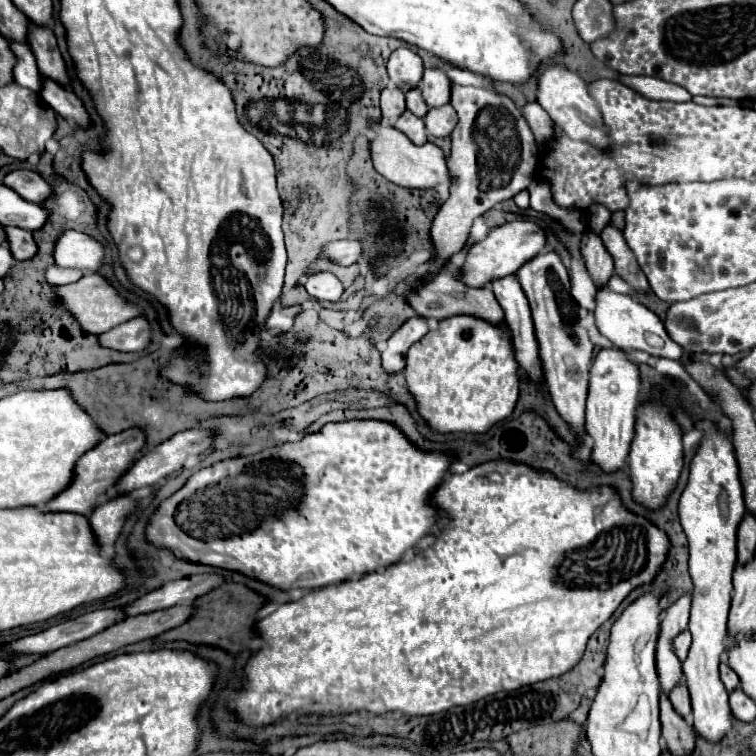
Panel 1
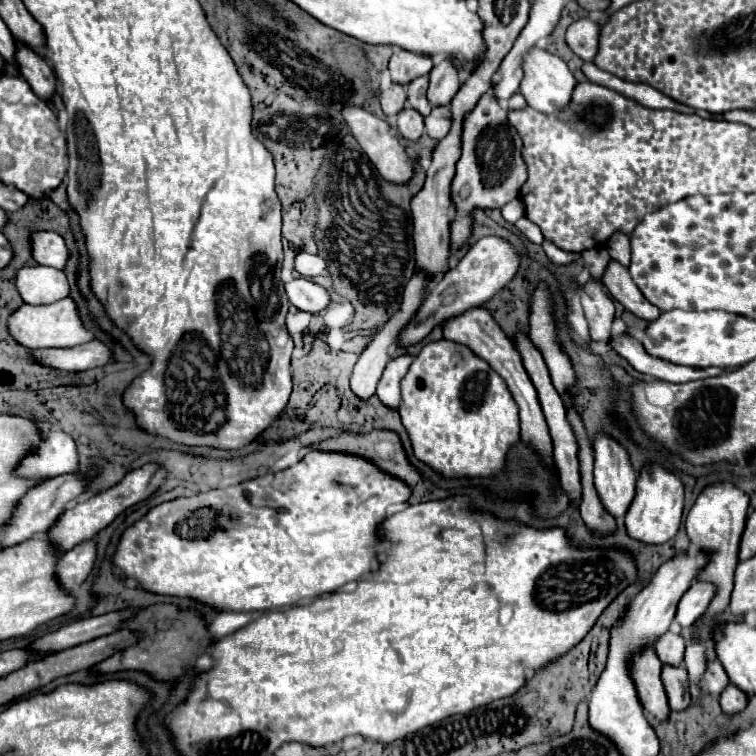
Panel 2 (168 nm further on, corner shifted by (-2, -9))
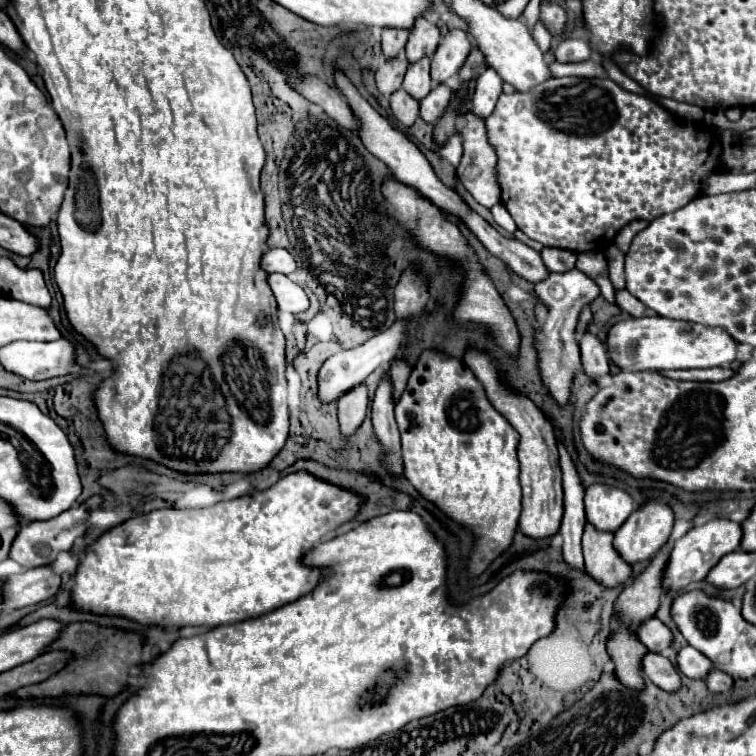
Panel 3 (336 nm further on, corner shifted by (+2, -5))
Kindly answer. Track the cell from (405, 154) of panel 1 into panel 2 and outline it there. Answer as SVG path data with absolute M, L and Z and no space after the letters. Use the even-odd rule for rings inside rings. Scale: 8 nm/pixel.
M345 106L343 108L343 118L349 126L349 132L355 136L359 146L365 150L365 154L369 156L369 160L377 168L377 172L381 172L381 176L385 176L385 180L389 180L391 184L407 184L415 176L413 158L407 154L403 142L391 134L389 124L385 120L369 114L363 108L355 108L355 106L351 106L351 108Z

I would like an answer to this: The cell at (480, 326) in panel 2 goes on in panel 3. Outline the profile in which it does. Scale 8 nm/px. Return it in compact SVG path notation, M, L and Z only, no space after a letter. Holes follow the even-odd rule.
M467 352L465 354L465 364L473 370L477 380L481 380L489 402L509 424L517 430L519 434L519 446L517 446L517 456L521 464L521 474L519 482L523 488L523 510L519 518L519 530L535 540L551 538L559 532L561 526L561 516L563 516L563 486L561 486L561 468L559 468L559 450L557 450L557 440L553 434L551 424L545 420L541 410L525 396L511 392L499 382L499 372L495 364L485 356L483 352Z

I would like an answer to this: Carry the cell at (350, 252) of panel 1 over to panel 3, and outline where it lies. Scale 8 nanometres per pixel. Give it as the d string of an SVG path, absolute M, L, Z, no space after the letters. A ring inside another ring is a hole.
M265 248L263 256L261 256L261 270L265 270L267 274L279 272L279 274L291 274L297 268L293 256L283 250L283 248Z

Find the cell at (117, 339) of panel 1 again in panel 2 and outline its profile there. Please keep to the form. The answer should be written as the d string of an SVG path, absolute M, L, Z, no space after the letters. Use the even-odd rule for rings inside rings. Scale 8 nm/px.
M93 340L73 348L35 350L33 356L37 358L37 362L45 366L53 366L69 372L81 372L81 370L89 370L89 368L97 368L113 362L113 350L101 340Z

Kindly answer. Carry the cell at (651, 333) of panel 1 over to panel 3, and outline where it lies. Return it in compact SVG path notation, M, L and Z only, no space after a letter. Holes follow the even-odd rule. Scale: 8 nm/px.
M707 368L707 370L669 370L669 372L661 372L667 378L673 380L693 380L693 382L717 382L717 380L727 380L729 376L733 376L731 368Z

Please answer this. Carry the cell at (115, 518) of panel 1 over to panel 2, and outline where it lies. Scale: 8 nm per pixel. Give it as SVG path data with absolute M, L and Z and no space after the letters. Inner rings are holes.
M97 538L83 540L81 544L65 552L65 556L57 564L57 576L63 588L73 590L81 586L89 576L89 572L93 570L95 560L97 560Z

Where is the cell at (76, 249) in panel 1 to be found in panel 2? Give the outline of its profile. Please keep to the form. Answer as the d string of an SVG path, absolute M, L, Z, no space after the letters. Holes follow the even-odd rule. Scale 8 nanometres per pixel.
M37 232L37 236L33 236L31 240L33 240L33 258L39 264L51 266L57 270L65 270L67 260L69 260L69 252L67 252L65 240L59 234Z

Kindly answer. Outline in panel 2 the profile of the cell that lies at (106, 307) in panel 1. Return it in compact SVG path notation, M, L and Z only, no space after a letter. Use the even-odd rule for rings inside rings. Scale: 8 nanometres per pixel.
M67 296L59 302L47 304L47 306L23 304L9 318L9 334L19 344L29 346L29 348L71 348L71 346L79 346L79 344L85 344L95 338L93 332L89 332L85 328L81 314L79 314L79 308L71 296Z

